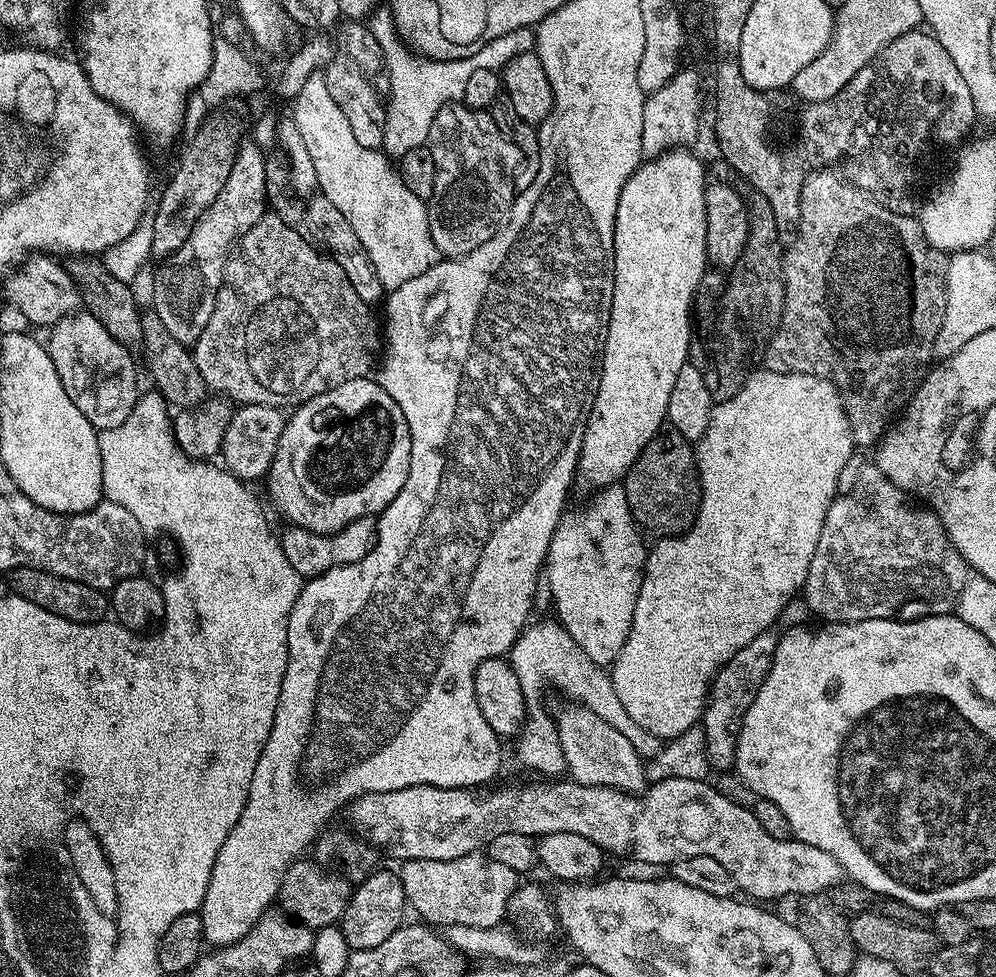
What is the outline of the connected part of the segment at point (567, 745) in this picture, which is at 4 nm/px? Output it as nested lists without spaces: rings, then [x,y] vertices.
[[[568,702],[554,719],[558,730],[558,742],[562,746],[567,775],[578,784],[621,788],[637,793],[645,787],[642,758],[634,750],[630,738],[619,732],[610,722],[598,718],[583,702]]]

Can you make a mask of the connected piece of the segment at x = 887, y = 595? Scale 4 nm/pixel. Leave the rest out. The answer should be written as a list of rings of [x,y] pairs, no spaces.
[[[875,463],[868,465],[856,476],[849,492],[841,491],[832,505],[826,510],[826,522],[822,522],[822,534],[818,534],[818,546],[814,549],[814,558],[810,558],[810,570],[806,574],[806,582],[802,589],[802,597],[808,603],[808,608],[824,622],[838,624],[853,624],[859,620],[920,620],[923,616],[947,616],[955,609],[956,602],[962,594],[962,586],[966,586],[970,575],[968,563],[958,554],[958,550],[950,542],[948,532],[945,531],[939,518],[932,513],[932,509],[917,502],[909,493],[894,486],[892,480],[882,474]]]

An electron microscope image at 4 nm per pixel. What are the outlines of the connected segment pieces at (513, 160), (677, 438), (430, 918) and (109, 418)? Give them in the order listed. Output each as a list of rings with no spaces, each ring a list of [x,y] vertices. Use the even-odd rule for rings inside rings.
[[[446,102],[437,108],[434,122],[428,126],[426,146],[434,158],[436,177],[432,199],[427,201],[430,238],[434,238],[437,253],[444,258],[468,256],[470,250],[478,250],[508,219],[512,201],[518,195],[516,171],[520,168],[520,148],[504,137],[497,117],[491,111],[468,108],[463,102]]]
[[[671,426],[661,428],[646,442],[634,466],[630,466],[622,487],[637,528],[649,537],[680,536],[687,532],[700,509],[700,473],[696,471],[693,441],[682,438]]]
[[[479,851],[453,860],[405,860],[399,874],[411,911],[413,908],[421,921],[432,926],[495,928],[505,919],[508,903],[518,886],[517,872]]]
[[[77,310],[62,317],[51,325],[52,332],[46,339],[46,347],[54,362],[54,370],[58,370],[58,378],[62,378],[62,386],[66,394],[70,394],[70,402],[86,414],[93,428],[103,430],[117,428],[132,415],[132,407],[138,402],[136,392],[136,364],[127,347],[119,344],[86,310]]]

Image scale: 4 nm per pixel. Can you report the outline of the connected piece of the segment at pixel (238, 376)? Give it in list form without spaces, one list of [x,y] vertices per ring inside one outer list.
[[[265,214],[240,237],[238,251],[223,273],[210,322],[192,352],[198,374],[213,393],[227,393],[240,404],[269,404],[284,410],[287,404],[302,405],[347,380],[367,377],[372,363],[373,368],[377,363],[382,328],[376,325],[373,309],[358,298],[342,266],[300,232],[299,227],[286,225],[275,214]]]

